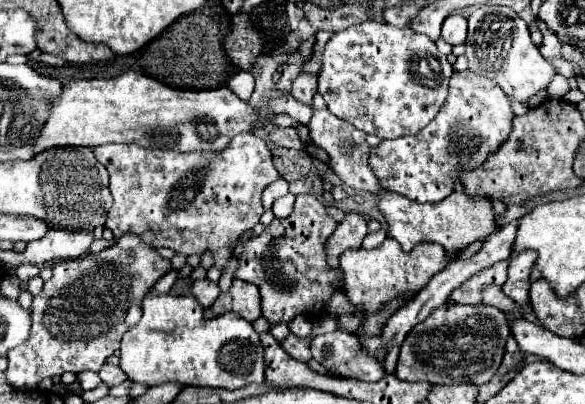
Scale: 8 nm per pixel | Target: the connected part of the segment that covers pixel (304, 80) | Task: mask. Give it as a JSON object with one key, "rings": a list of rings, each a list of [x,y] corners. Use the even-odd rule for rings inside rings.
{"rings":[[[299,73],[297,79],[293,81],[293,89],[291,95],[303,103],[309,103],[313,99],[313,95],[317,93],[317,75],[307,75],[307,73]]]}

